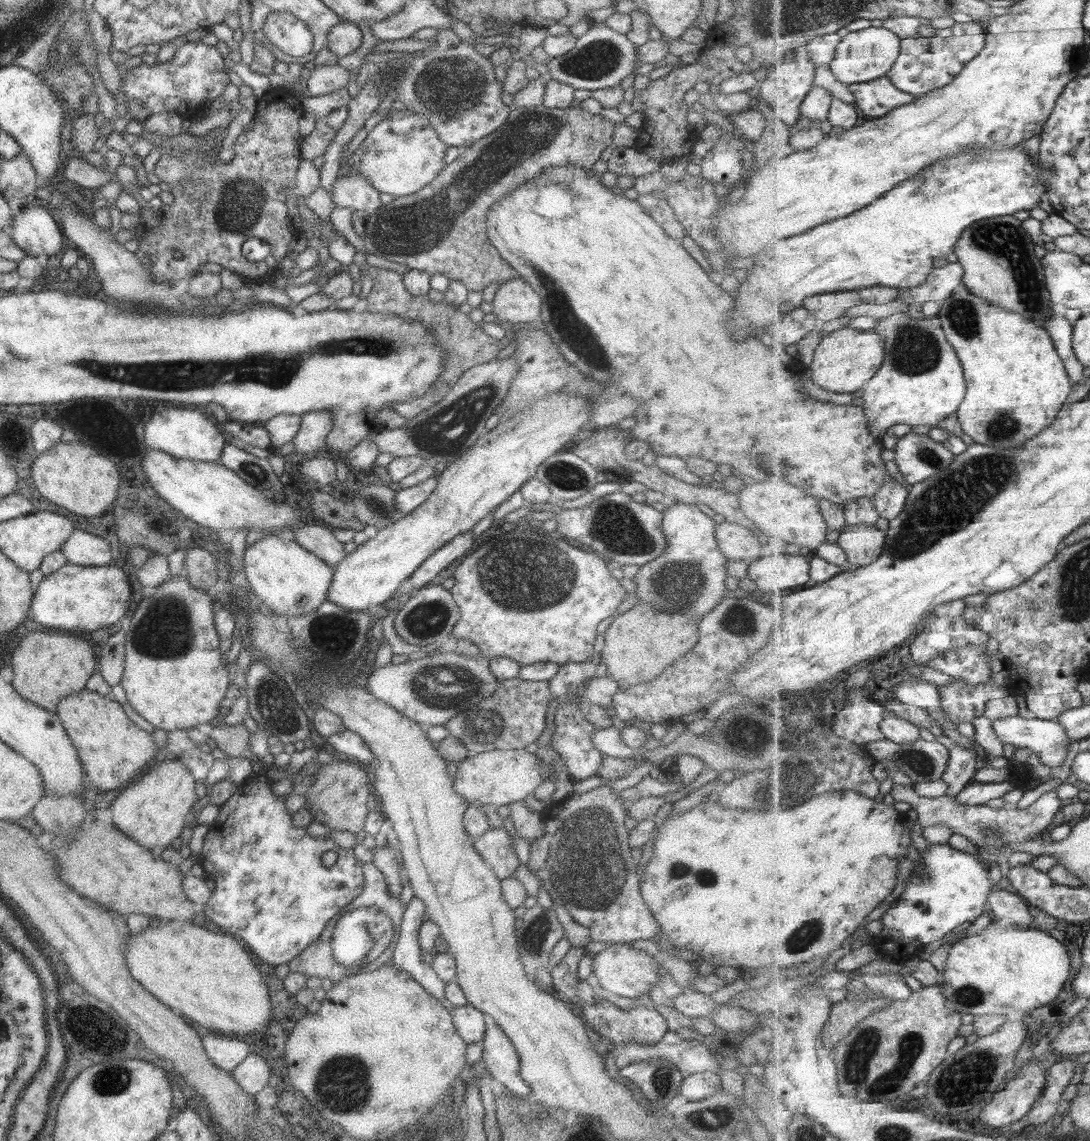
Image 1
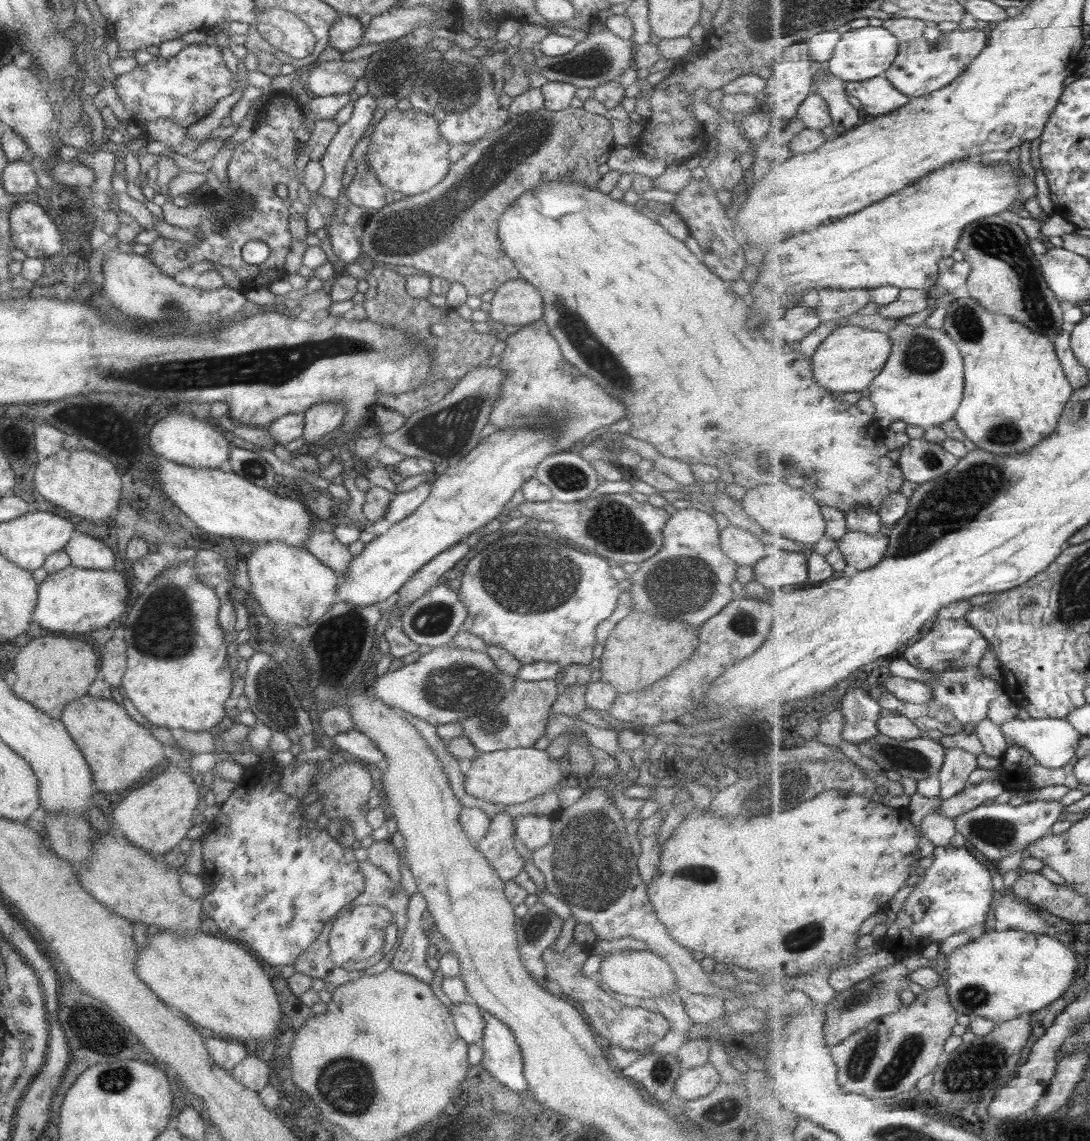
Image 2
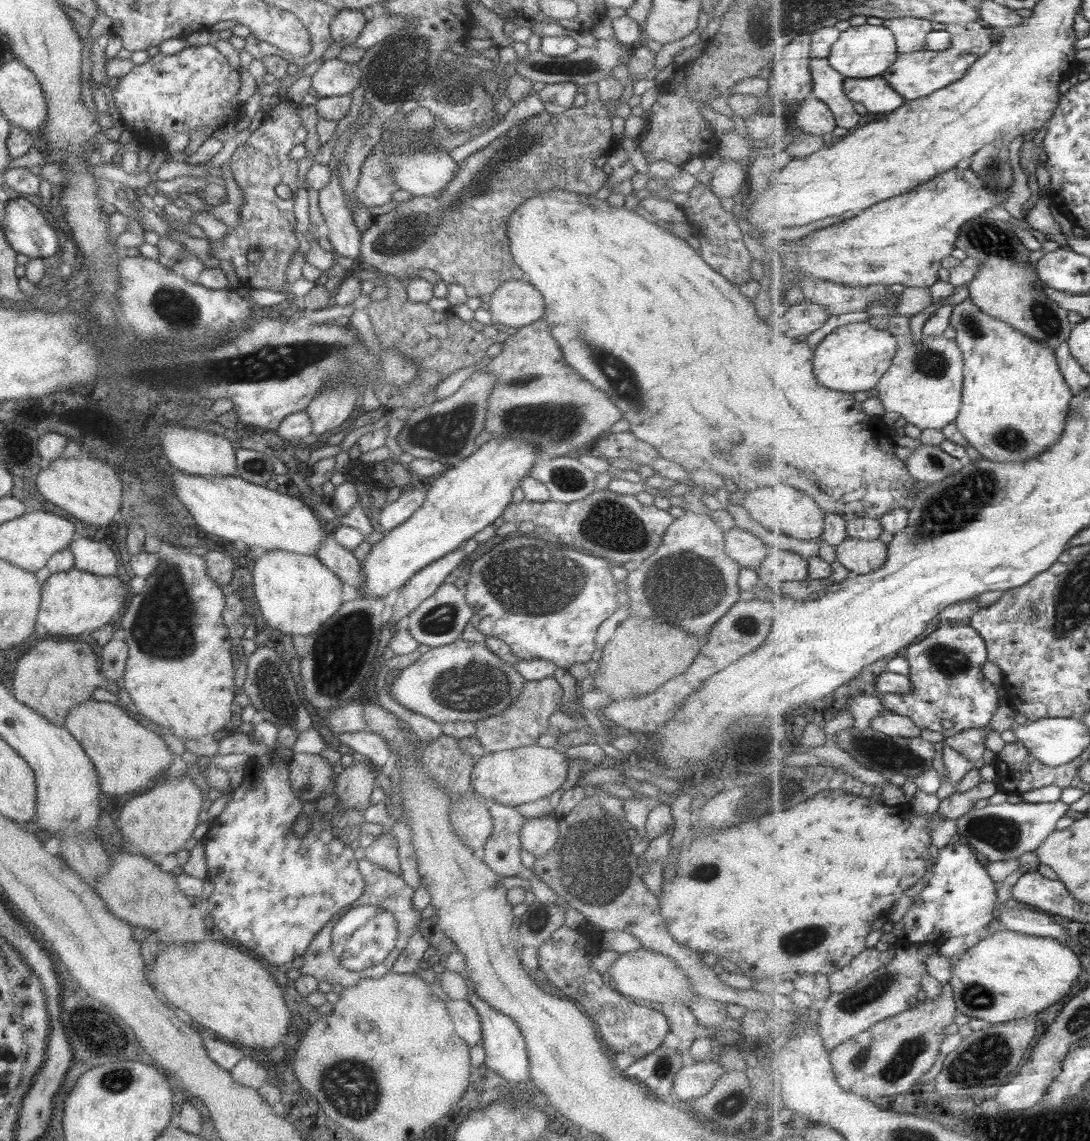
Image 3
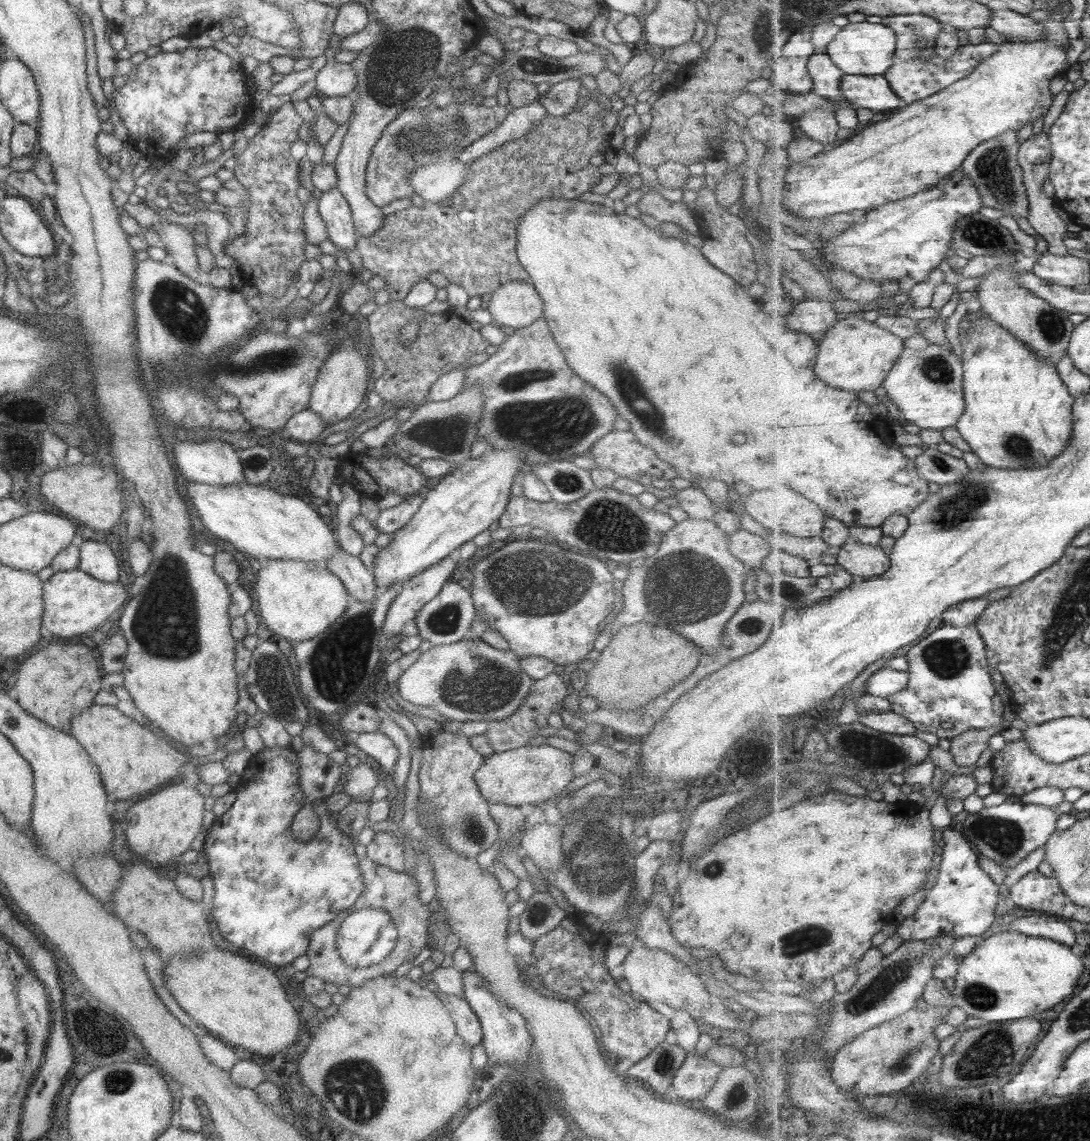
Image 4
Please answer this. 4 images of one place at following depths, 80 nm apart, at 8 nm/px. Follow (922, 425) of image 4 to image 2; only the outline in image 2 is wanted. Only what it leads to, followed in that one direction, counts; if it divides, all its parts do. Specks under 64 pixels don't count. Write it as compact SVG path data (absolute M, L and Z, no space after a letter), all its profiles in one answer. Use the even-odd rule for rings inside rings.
M900 321L887 333L894 342L892 355L883 372L873 380L869 388L868 399L875 407L872 416L875 426L887 431L893 422L901 421L927 430L932 427L942 427L945 422L955 419L964 400L966 364L964 353L960 351L959 345L953 340L953 337L945 330L931 328L925 322L918 327L913 327Z

